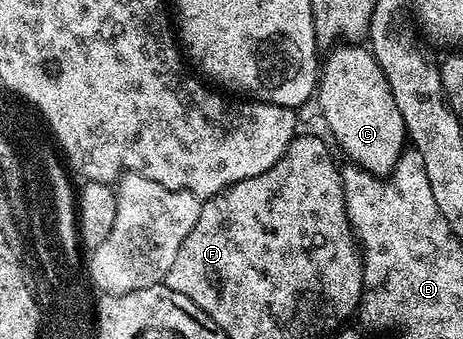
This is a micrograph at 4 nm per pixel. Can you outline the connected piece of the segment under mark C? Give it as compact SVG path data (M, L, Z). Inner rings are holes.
M344 42L322 60L317 84L319 111L335 138L334 146L348 155L354 166L365 169L371 175L386 177L397 165L408 146L405 121L401 121L401 109L389 89L389 81L371 56L370 50L359 43Z

